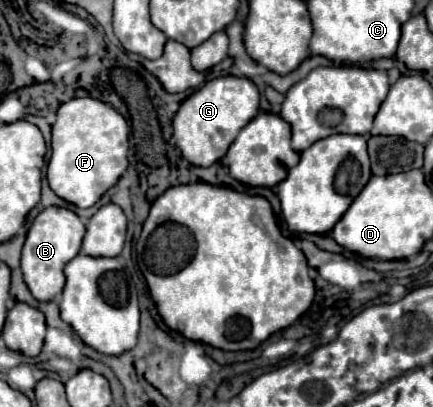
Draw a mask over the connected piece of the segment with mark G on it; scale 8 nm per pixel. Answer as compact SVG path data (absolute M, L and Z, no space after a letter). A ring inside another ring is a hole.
M233 75L211 79L181 103L173 119L175 143L191 165L209 167L227 153L237 133L257 115L257 111L259 111L259 89L251 79Z

